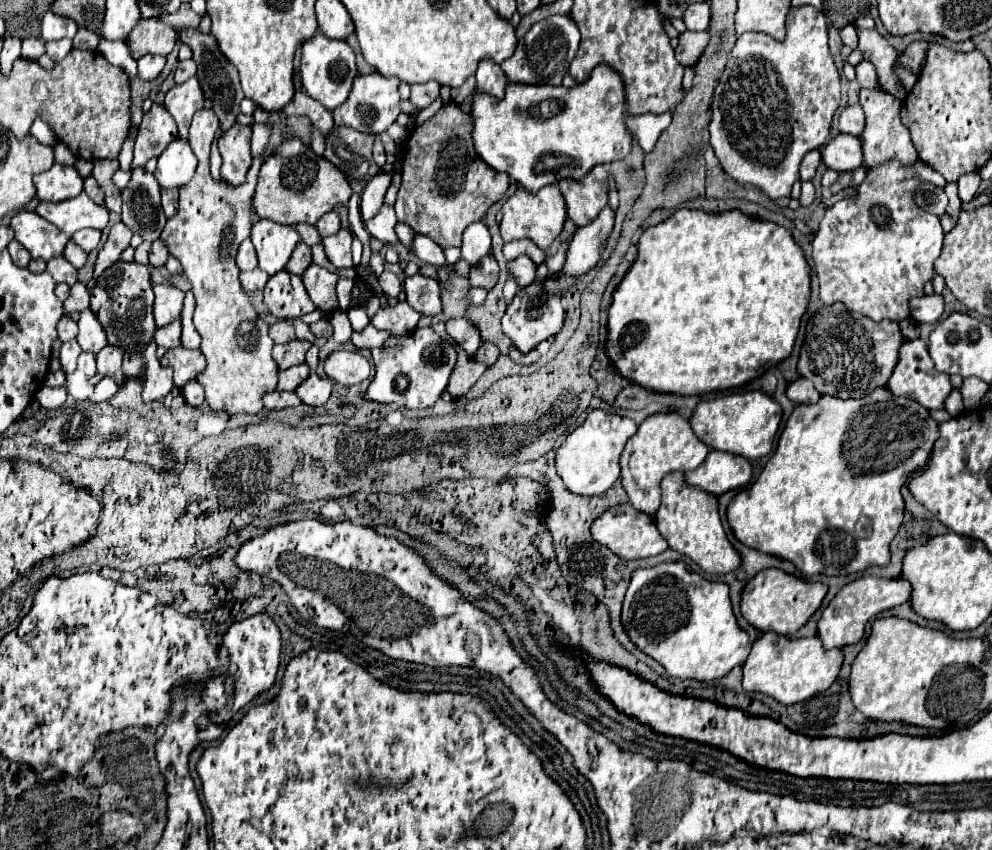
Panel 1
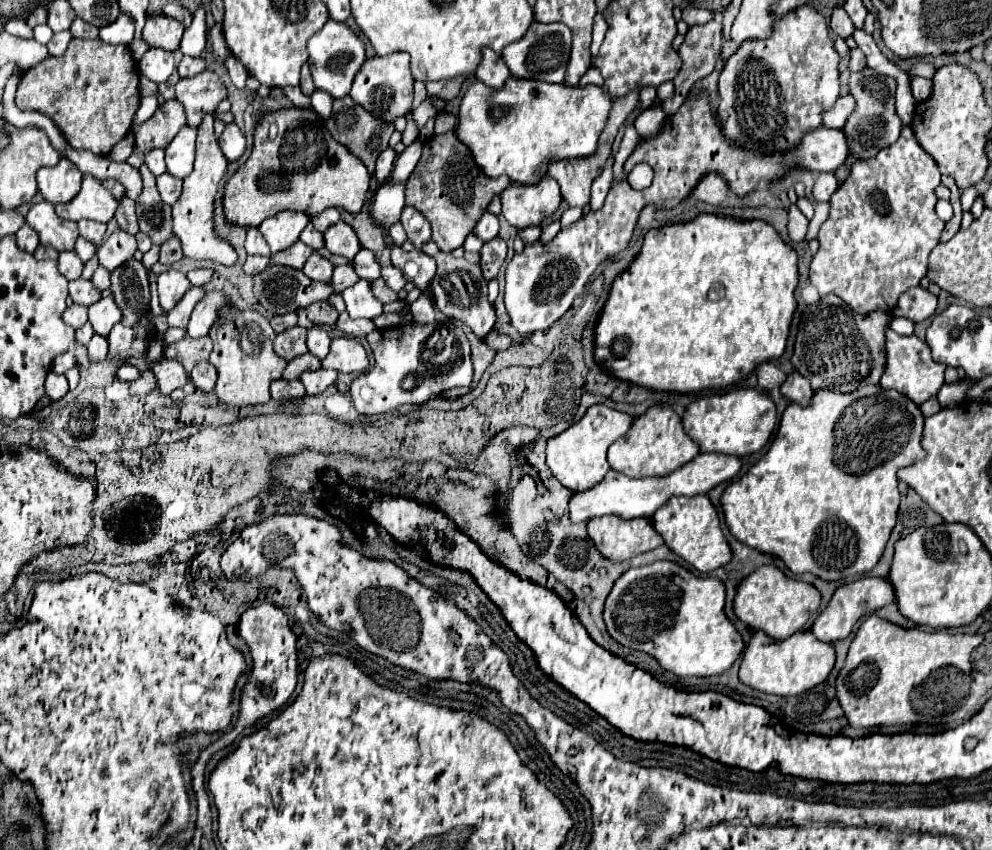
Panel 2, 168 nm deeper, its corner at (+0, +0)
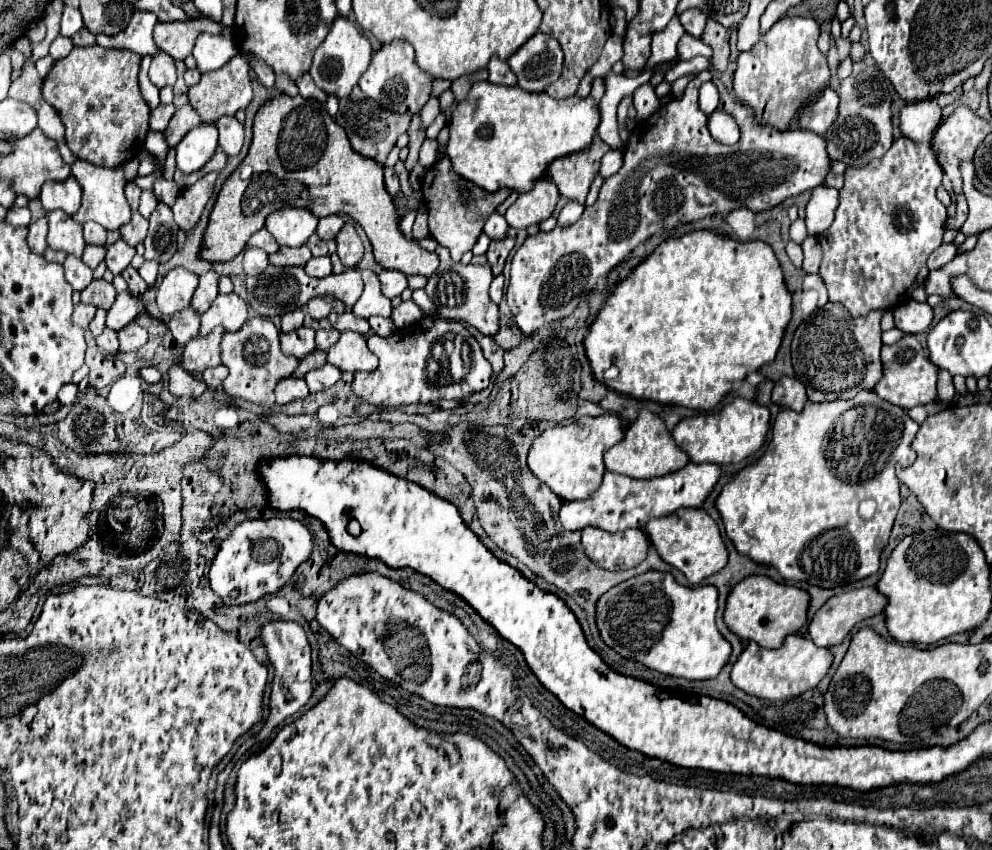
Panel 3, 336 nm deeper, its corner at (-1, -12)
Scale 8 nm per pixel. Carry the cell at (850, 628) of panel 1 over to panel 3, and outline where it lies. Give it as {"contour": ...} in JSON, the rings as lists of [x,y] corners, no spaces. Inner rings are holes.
{"contour":[[[862,587],[862,589],[846,591],[842,595],[834,595],[812,617],[810,627],[808,627],[808,635],[810,635],[810,639],[818,647],[834,647],[834,645],[840,645],[842,639],[850,633],[850,629],[856,623],[860,623],[860,621],[864,621],[868,617],[874,617],[874,615],[882,613],[882,607],[886,607],[886,597],[882,593],[878,593],[876,587]]]}

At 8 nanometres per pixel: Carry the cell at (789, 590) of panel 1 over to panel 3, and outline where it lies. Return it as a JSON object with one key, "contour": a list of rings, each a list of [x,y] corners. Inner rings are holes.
{"contour":[[[750,575],[750,577],[744,577],[730,591],[726,601],[726,611],[724,611],[724,623],[740,639],[746,639],[746,641],[752,639],[760,647],[774,649],[782,645],[786,635],[798,633],[804,627],[808,603],[810,603],[810,595],[804,589],[776,583],[764,575]]]}

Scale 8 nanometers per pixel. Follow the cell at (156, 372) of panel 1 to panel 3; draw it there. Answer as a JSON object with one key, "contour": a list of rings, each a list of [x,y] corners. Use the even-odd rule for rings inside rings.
{"contour":[[[174,365],[170,369],[170,393],[174,397],[192,397],[198,399],[206,391],[206,383],[194,377],[188,371],[182,371],[182,365]]]}

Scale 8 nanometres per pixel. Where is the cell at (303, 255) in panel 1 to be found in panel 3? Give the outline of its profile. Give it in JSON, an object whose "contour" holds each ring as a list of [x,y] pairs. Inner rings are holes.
{"contour":[[[306,245],[280,247],[280,251],[270,255],[270,263],[280,265],[280,267],[286,267],[286,265],[302,265],[304,267],[310,257],[312,257],[312,253],[310,253],[310,249]]]}

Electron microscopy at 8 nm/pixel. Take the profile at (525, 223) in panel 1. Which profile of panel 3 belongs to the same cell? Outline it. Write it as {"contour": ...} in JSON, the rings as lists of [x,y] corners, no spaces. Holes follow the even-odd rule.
{"contour":[[[538,179],[538,183],[530,191],[520,193],[516,203],[506,211],[508,225],[516,229],[526,229],[548,219],[554,213],[558,197],[558,187],[552,181]]]}

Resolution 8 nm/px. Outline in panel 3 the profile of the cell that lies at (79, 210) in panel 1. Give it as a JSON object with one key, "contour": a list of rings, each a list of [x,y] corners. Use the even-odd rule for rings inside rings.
{"contour":[[[76,159],[72,165],[72,175],[76,177],[76,181],[80,183],[84,195],[82,195],[82,207],[78,209],[78,213],[72,215],[74,221],[78,223],[86,223],[86,221],[96,221],[106,229],[120,229],[124,223],[130,221],[130,205],[124,197],[124,187],[128,183],[122,167],[96,167],[84,159]]]}

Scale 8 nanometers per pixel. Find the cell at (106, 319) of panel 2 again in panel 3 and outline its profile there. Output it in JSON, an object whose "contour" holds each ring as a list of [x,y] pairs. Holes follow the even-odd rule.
{"contour":[[[124,291],[124,293],[118,293],[114,305],[110,307],[108,311],[108,317],[106,317],[106,325],[108,327],[114,327],[116,331],[120,331],[122,327],[126,327],[128,323],[132,323],[138,315],[138,305],[140,305],[140,299],[134,297],[130,291]]]}

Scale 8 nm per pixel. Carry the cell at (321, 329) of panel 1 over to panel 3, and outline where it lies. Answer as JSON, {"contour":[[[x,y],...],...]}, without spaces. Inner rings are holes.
{"contour":[[[318,295],[318,297],[312,297],[306,305],[306,311],[314,317],[314,319],[326,319],[332,311],[336,311],[338,315],[346,311],[346,305],[336,299],[334,295]]]}

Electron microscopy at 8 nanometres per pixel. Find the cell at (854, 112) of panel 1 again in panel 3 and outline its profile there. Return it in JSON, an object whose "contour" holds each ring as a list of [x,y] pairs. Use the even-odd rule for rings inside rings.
{"contour":[[[826,87],[812,105],[806,105],[800,113],[798,125],[800,129],[810,129],[818,135],[822,135],[836,119],[836,107],[838,107],[838,95]]]}

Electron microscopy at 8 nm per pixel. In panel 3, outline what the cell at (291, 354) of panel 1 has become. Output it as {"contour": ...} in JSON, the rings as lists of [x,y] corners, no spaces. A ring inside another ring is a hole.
{"contour":[[[300,327],[300,329],[294,329],[290,333],[282,333],[280,343],[282,343],[282,351],[286,351],[286,355],[296,355],[298,359],[302,359],[310,351],[316,349],[314,329]]]}

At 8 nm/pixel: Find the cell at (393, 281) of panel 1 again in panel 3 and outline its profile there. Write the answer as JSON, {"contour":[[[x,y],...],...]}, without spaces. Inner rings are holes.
{"contour":[[[382,269],[382,273],[378,275],[380,279],[380,285],[382,285],[382,293],[386,297],[396,297],[400,295],[406,287],[408,287],[408,281],[406,281],[406,275],[400,273],[400,271],[392,271],[392,269]]]}

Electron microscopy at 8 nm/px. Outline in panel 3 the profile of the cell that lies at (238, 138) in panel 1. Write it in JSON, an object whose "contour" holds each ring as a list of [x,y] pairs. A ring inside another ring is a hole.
{"contour":[[[220,117],[214,121],[220,131],[220,147],[228,157],[238,155],[244,143],[244,127],[236,117]]]}

